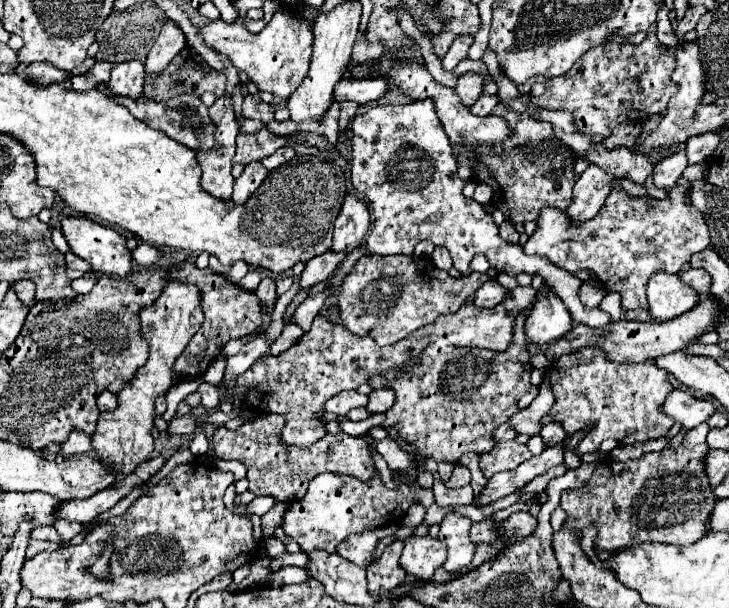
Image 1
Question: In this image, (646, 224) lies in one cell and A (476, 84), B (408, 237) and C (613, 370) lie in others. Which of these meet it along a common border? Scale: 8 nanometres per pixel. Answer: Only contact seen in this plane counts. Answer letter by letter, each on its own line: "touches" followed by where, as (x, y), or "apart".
A: apart
B: touches (548, 260)
C: apart

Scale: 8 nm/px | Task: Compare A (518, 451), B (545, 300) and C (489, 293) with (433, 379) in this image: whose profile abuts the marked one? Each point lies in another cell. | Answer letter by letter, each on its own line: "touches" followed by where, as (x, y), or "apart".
A: touches (489, 450)
B: touches (523, 327)
C: apart

